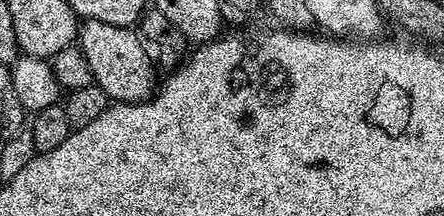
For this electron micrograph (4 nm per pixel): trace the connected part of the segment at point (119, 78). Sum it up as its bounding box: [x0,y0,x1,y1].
[78,20,158,104]

